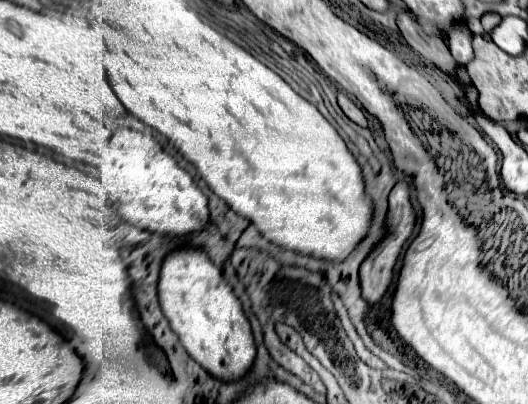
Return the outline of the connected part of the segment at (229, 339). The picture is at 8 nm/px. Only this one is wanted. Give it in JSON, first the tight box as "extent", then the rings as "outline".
{"extent":[158,248,256,382],"outline":[[[184,248],[184,250],[174,250],[166,256],[160,272],[160,282],[158,282],[158,298],[160,298],[162,312],[170,322],[170,328],[180,338],[180,344],[214,378],[224,382],[234,382],[240,380],[252,368],[256,358],[256,344],[254,344],[250,322],[242,312],[240,300],[232,294],[232,288],[224,280],[222,270],[210,262],[204,250]]]}

